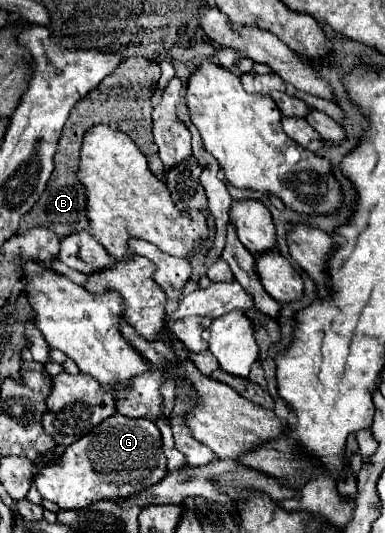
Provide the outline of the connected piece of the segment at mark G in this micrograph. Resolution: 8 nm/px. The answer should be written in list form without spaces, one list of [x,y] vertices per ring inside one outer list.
[[[113,414],[87,436],[67,446],[57,462],[41,468],[35,486],[45,500],[55,502],[63,510],[77,510],[93,500],[123,498],[139,492],[145,486],[157,484],[165,474],[167,458],[161,450],[161,432],[155,422]]]

